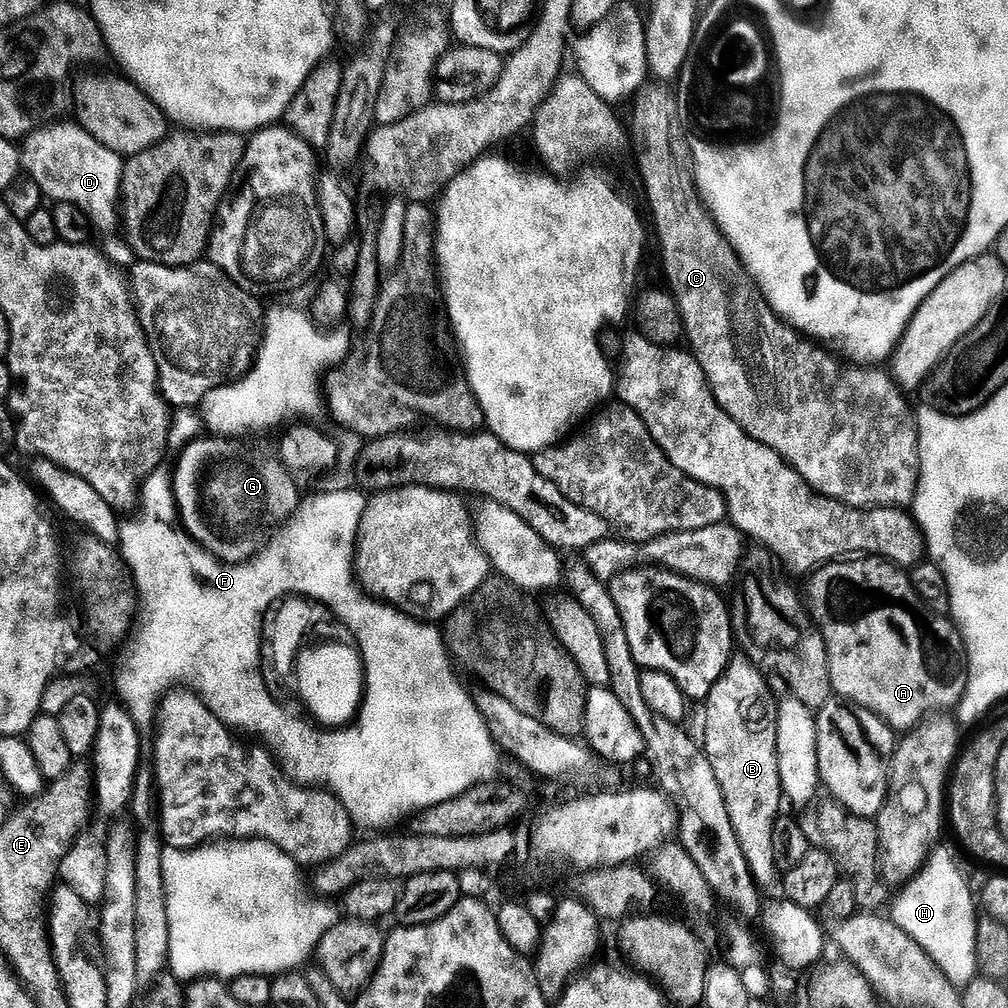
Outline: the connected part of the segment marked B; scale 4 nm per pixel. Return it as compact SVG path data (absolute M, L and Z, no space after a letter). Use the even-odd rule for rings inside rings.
M736 654L733 656L732 661L728 664L723 665L720 677L712 684L712 689L708 692L708 697L704 700L704 725L701 726L700 732L704 735L702 739L702 749L706 758L710 760L710 765L714 768L714 772L718 778L718 785L722 788L722 794L725 796L726 810L730 814L730 822L733 823L734 832L738 836L738 840L742 846L742 853L745 855L746 862L749 864L749 870L752 872L752 883L758 889L759 895L764 895L769 902L779 902L785 899L784 895L784 877L779 866L775 864L774 849L773 849L773 834L775 822L782 815L782 809L780 809L780 800L785 799L784 787L780 781L780 759L776 753L776 726L778 723L777 713L774 711L774 704L772 708L772 692L768 689L770 685L769 677L765 676L759 668L755 668L743 654Z

